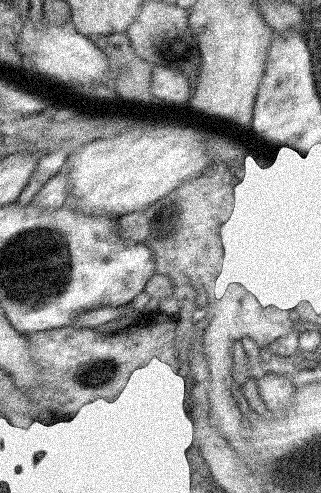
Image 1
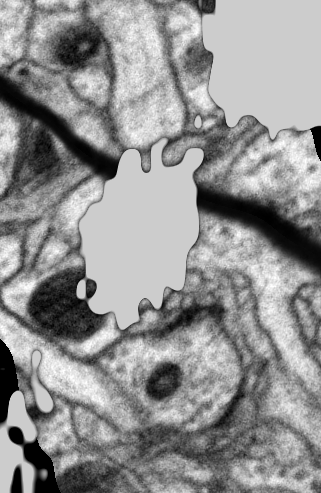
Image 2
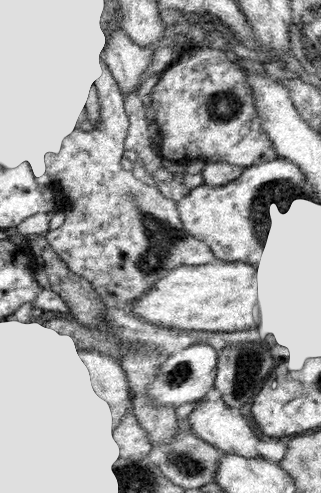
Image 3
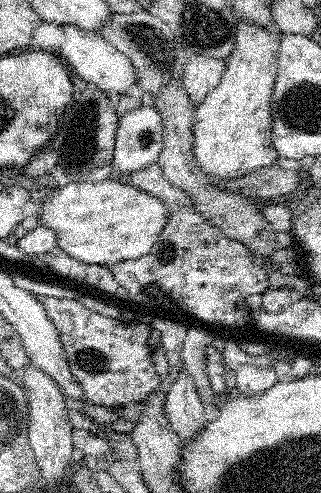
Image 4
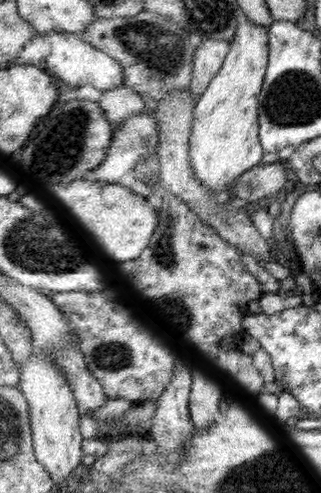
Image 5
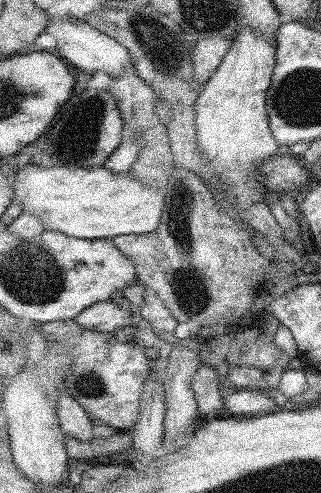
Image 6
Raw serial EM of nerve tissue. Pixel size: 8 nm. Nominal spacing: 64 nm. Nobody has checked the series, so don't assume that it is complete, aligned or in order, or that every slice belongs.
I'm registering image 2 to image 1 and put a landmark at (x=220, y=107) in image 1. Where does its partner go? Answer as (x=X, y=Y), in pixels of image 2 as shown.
(x=144, y=83)

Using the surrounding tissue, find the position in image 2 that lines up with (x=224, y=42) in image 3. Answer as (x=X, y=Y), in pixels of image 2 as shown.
(x=192, y=440)

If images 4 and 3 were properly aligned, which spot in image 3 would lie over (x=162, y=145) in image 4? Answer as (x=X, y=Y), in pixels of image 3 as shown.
(x=162, y=370)

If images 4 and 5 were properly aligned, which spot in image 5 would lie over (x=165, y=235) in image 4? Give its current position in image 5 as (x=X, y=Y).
(x=161, y=237)

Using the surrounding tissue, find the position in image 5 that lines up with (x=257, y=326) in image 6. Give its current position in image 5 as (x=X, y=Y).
(x=239, y=347)

